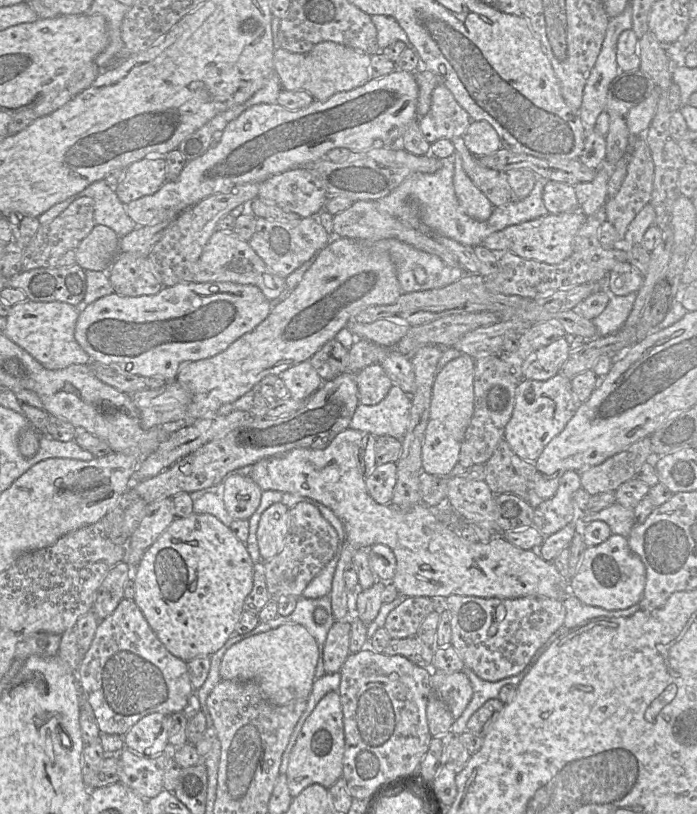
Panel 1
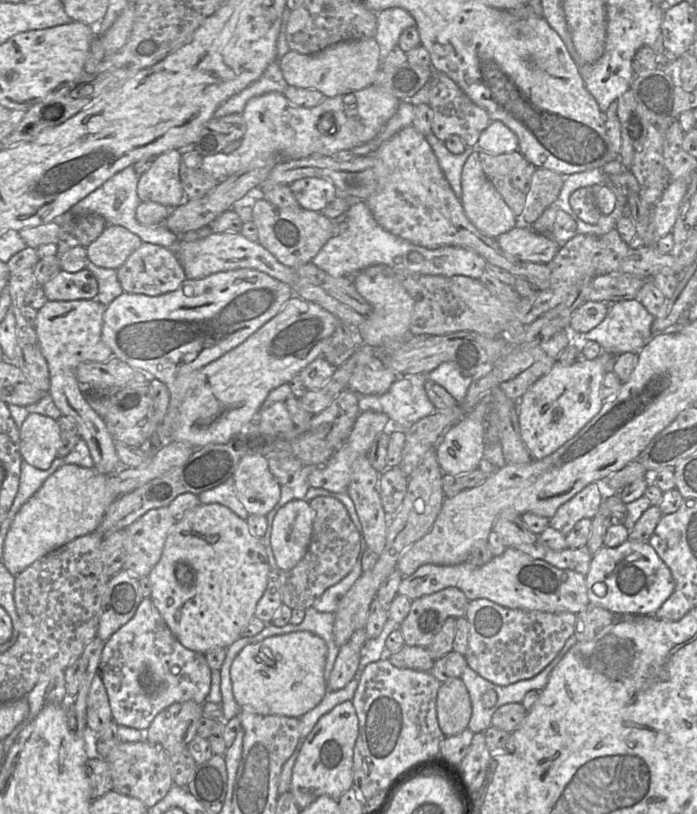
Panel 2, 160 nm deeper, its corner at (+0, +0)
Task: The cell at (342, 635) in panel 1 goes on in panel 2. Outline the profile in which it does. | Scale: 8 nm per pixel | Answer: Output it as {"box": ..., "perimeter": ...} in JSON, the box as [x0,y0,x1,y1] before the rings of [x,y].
{"box":[327,643,360,691],"perimeter":[[[346,643],[339,647],[330,678],[327,682],[329,691],[344,688],[356,675],[360,664],[360,649]]]}

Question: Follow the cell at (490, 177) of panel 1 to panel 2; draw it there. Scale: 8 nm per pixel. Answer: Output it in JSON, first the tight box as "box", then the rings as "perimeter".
{"box":[478,148,536,216],"perimeter":[[[478,148],[482,169],[487,179],[500,193],[506,204],[519,216],[525,205],[531,177],[536,168],[519,151],[490,154]]]}

